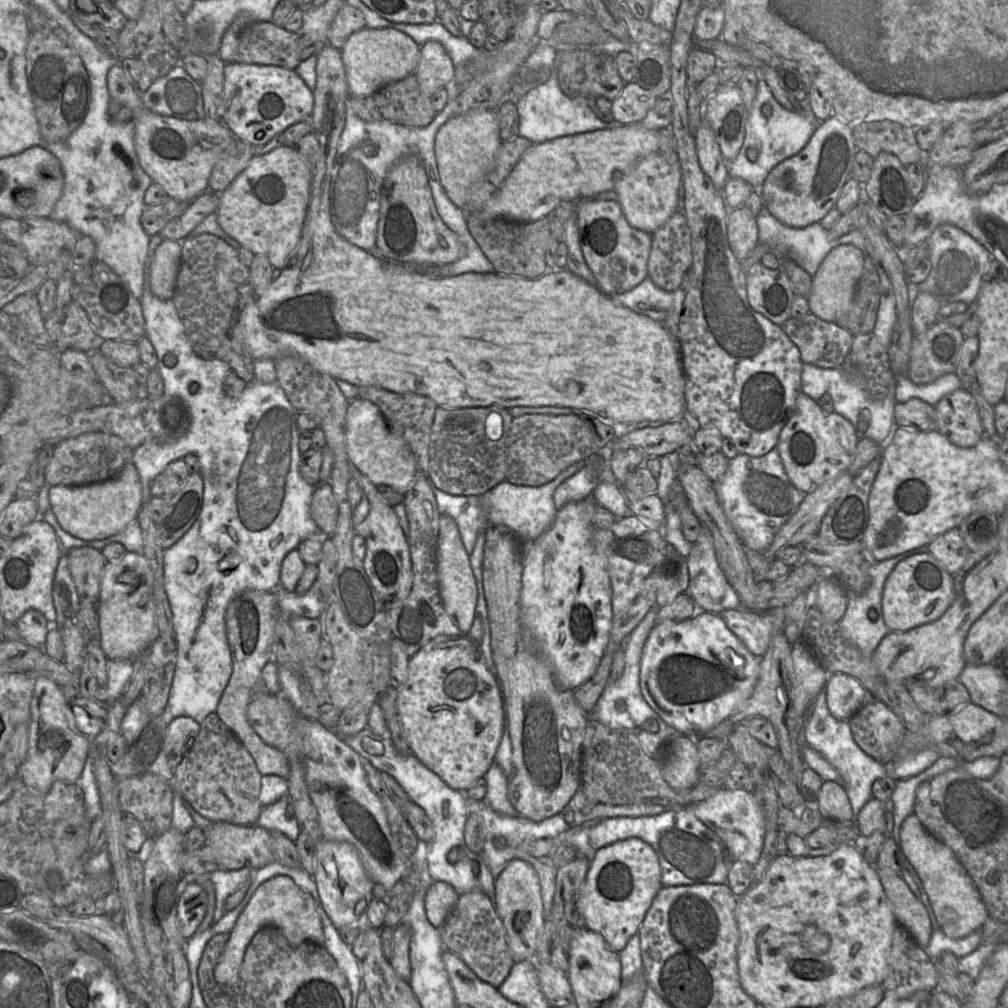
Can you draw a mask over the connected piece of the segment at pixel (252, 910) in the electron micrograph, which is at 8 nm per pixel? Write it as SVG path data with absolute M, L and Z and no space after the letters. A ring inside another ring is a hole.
M274 876L257 888L230 931L223 953L214 968L214 978L219 984L230 983L236 978L249 943L260 929L267 926L279 928L292 946L304 942L324 946L322 921L313 897L298 887L291 878Z

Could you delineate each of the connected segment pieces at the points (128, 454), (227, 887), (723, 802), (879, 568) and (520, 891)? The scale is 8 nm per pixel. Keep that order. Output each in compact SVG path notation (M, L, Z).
M90 432L60 441L54 447L53 457L45 468L45 481L50 486L81 486L102 482L117 476L125 464L132 462L134 449L120 437Z
M244 867L239 870L217 869L208 874L215 890L215 909L213 924L217 923L226 913L225 901L229 895L234 893L239 887L244 885L251 876L254 869Z
M725 787L720 788L714 795L699 801L693 805L685 806L707 827L712 829L726 846L730 858L735 861L747 862L755 865L760 859L765 837L765 817L762 807L758 803L753 792L743 790L730 790Z
M927 546L887 560L873 561L869 568L870 586L861 594L848 595L846 611L838 625L842 636L855 645L865 656L872 656L881 640L890 632L882 614L882 595L888 576L900 561L911 555L924 552L927 552Z
M512 860L495 880L494 905L500 917L515 962L533 957L543 930L544 913L541 887L534 867L524 860Z

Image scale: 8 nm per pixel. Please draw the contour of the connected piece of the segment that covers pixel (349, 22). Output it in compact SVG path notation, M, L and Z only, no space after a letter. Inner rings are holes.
M344 3L331 23L327 43L341 50L351 34L365 27L366 23L362 13L348 3Z

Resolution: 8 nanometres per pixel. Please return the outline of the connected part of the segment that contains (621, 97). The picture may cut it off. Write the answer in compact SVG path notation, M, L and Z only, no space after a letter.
M636 82L625 83L620 94L612 101L610 111L615 122L624 125L640 123L653 108L657 97Z

